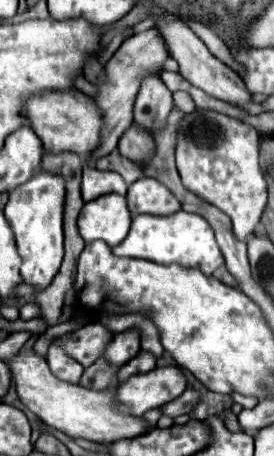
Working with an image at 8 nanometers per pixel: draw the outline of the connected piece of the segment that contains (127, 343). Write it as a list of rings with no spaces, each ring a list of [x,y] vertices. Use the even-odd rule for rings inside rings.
[[[136,327],[118,333],[110,345],[104,351],[104,359],[108,359],[112,365],[122,367],[124,363],[128,363],[132,357],[136,357],[140,351],[140,331]]]

